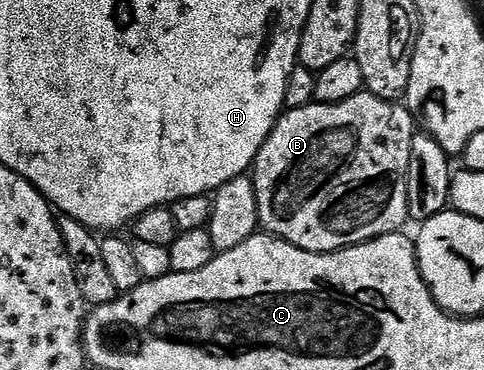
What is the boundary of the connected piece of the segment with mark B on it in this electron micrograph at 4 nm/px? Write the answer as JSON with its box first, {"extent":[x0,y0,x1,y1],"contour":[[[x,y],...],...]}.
{"extent":[253,92,417,254],"contour":[[[366,92],[358,94],[357,96],[349,96],[349,100],[345,100],[341,104],[321,104],[320,102],[314,101],[311,105],[305,108],[297,108],[296,110],[288,110],[279,115],[279,119],[275,122],[273,132],[265,140],[265,144],[259,150],[259,155],[255,158],[255,165],[253,167],[253,181],[255,184],[255,196],[257,198],[257,212],[259,213],[259,225],[268,234],[272,234],[274,238],[280,238],[285,240],[289,244],[293,244],[298,250],[304,250],[305,252],[317,252],[318,254],[328,254],[334,250],[344,250],[347,246],[356,246],[362,242],[368,242],[374,238],[379,238],[383,234],[393,234],[404,229],[403,225],[408,225],[409,219],[407,216],[407,193],[405,192],[405,176],[409,172],[409,148],[413,144],[417,133],[417,123],[410,110],[407,109],[406,105],[400,104],[399,102],[387,102],[383,98],[378,98],[372,94]]]}

